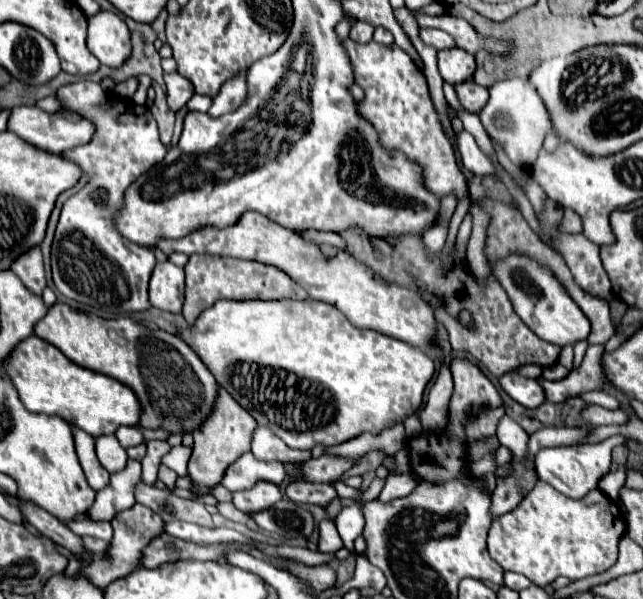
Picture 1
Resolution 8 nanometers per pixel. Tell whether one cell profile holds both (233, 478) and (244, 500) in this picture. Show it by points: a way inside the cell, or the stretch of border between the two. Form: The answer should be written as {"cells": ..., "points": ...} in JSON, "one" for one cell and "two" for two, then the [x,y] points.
{"cells":"two","points":[[232,492],[251,489],[251,486],[254,486],[258,481],[263,480],[270,481],[270,483],[275,483],[276,485],[282,486]]}

